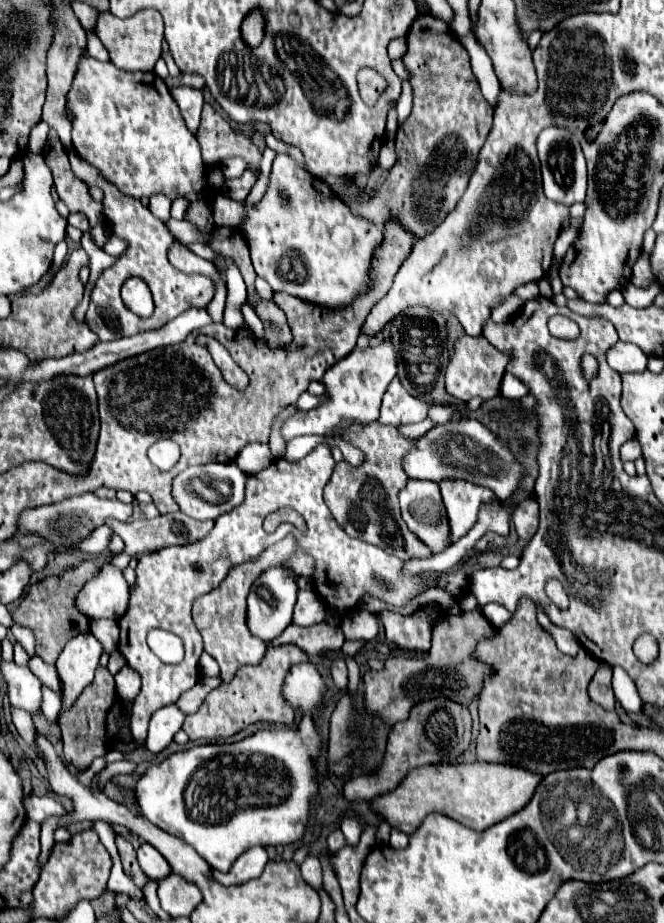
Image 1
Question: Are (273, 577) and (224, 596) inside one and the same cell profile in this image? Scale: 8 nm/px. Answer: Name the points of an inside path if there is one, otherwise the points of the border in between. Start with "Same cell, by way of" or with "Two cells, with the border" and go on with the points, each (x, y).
Two cells, with the border (266, 643), (255, 637), (248, 630), (247, 597), (250, 588), (254, 580), (271, 567), (287, 567), (296, 575)

